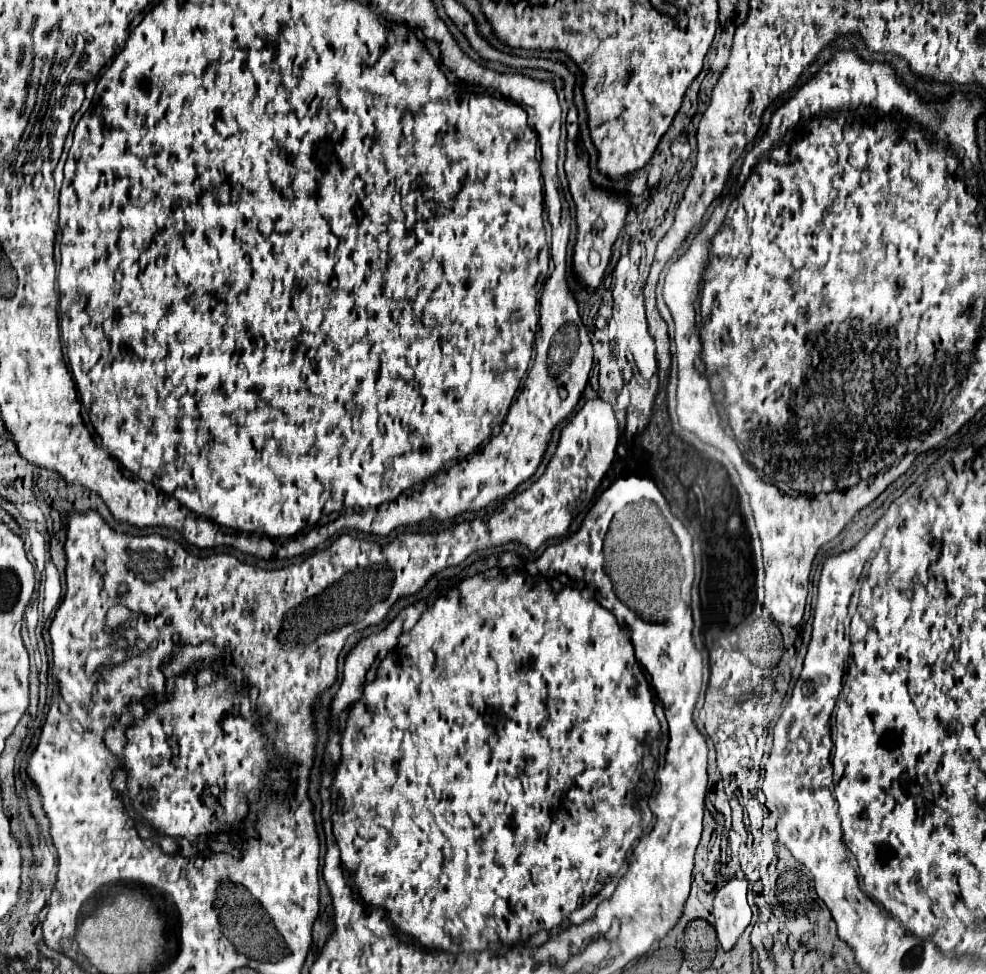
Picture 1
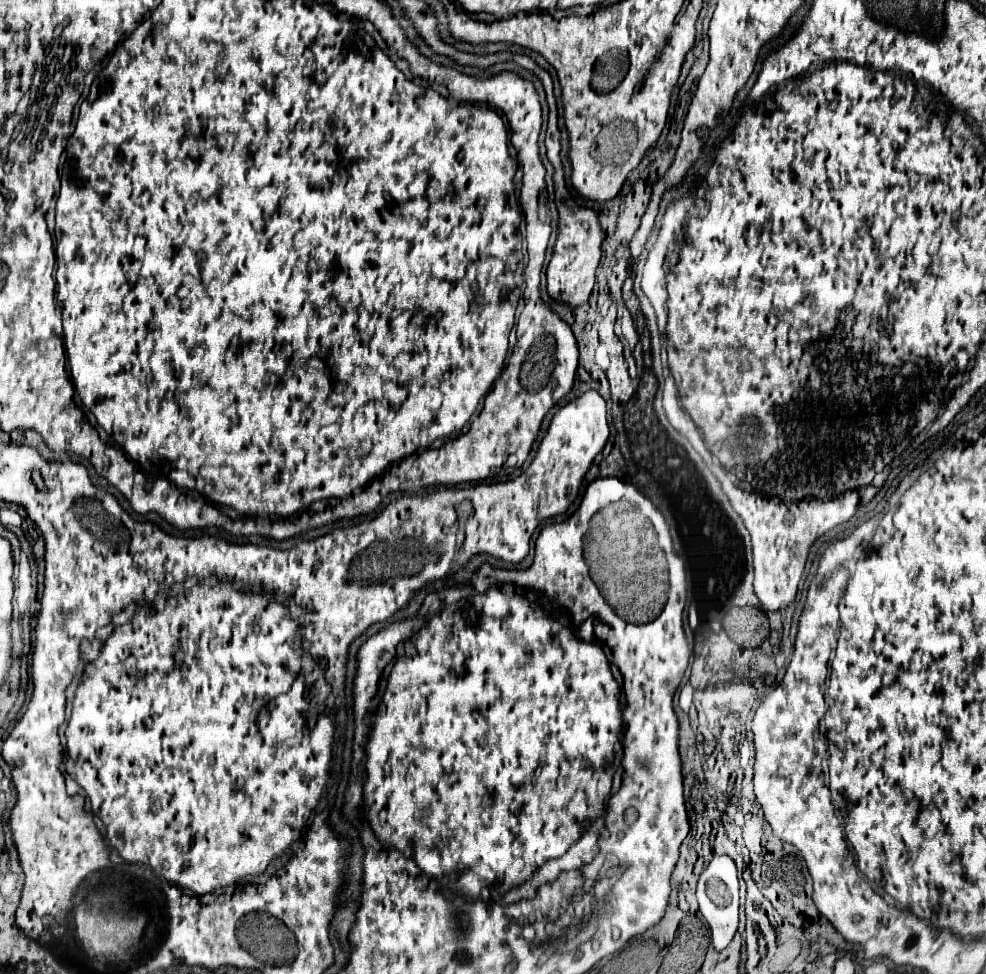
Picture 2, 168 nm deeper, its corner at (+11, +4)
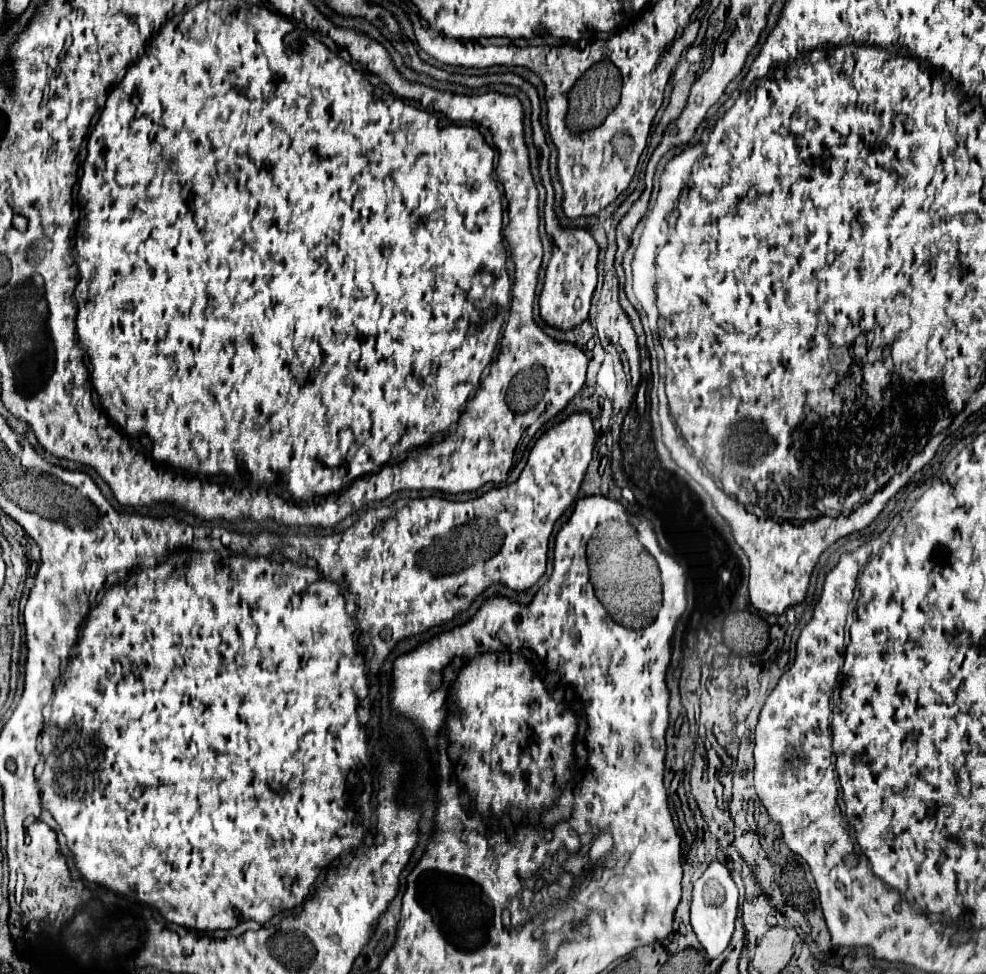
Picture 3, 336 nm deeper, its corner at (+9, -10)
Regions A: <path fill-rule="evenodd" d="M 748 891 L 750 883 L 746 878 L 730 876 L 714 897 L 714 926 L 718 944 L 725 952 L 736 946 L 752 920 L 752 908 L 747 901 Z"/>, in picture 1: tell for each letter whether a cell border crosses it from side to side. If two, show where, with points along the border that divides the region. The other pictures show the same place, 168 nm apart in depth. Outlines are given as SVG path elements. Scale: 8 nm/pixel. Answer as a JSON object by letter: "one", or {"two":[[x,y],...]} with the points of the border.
{"A":"one"}

